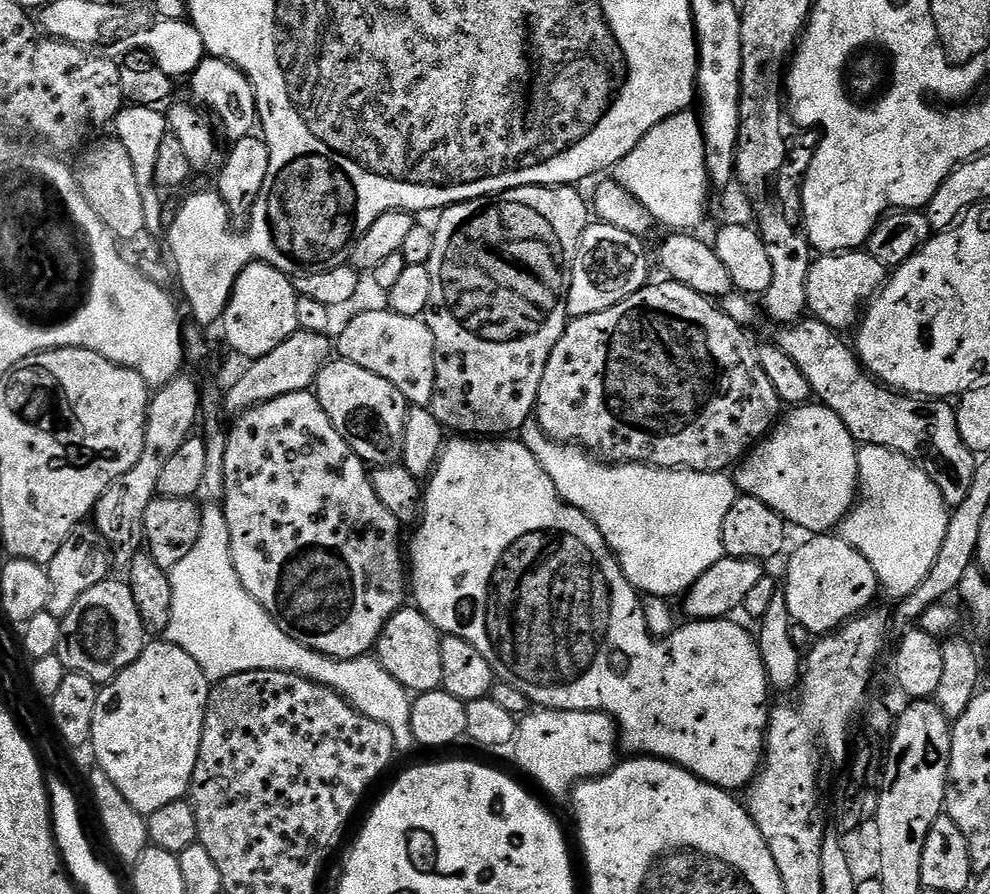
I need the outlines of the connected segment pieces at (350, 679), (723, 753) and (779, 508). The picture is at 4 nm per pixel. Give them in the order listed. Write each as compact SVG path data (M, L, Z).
M211 502L205 503L200 510L200 533L198 534L198 542L194 542L194 550L190 550L190 554L186 554L186 558L182 558L182 562L178 562L178 566L170 569L170 575L173 588L173 604L170 614L170 622L164 632L169 644L178 646L182 650L186 650L186 654L190 654L190 658L194 658L194 662L198 662L198 666L203 670L209 681L215 682L224 680L227 676L234 674L242 674L243 672L257 672L258 670L270 670L271 672L293 672L299 676L305 676L311 680L316 680L322 686L333 688L343 700L350 701L359 712L366 714L366 718L374 718L374 722L382 722L382 726L386 726L386 730L390 730L390 734L394 734L394 742L397 749L401 753L408 752L414 748L412 731L410 730L410 710L412 709L413 697L410 695L407 688L404 688L398 678L394 678L385 668L380 665L379 660L375 655L369 654L359 656L353 660L333 660L330 656L323 656L321 652L310 650L306 646L302 646L298 642L294 642L294 638L290 638L290 634L286 634L286 630L282 630L282 626L278 626L278 622L267 610L265 610L259 602L257 602L251 594L246 590L246 586L242 586L242 582L238 578L238 570L234 570L232 565L232 555L230 554L230 526L226 526L226 514L223 507L219 504Z
M449 439L436 462L435 472L423 489L422 515L414 531L412 560L410 556L410 596L411 599L412 596L416 599L413 600L415 607L444 636L457 636L470 642L470 646L474 646L474 650L478 650L478 654L482 654L482 658L490 662L497 681L522 690L522 694L526 694L526 698L536 706L560 708L563 712L582 710L608 713L616 721L619 743L628 754L669 760L671 764L680 765L704 783L725 790L744 790L751 784L762 763L770 715L770 685L757 637L753 633L751 636L742 625L735 624L735 619L725 618L688 622L685 623L685 628L677 627L663 638L654 638L646 626L641 597L632 583L624 577L622 566L616 560L616 553L612 551L606 538L602 538L596 523L582 510L570 506L560 497L550 474L546 474L538 458L534 458L534 454L519 439Z
M809 402L783 413L782 419L772 431L740 461L734 479L737 489L743 495L758 498L758 502L766 502L766 506L783 516L789 525L797 524L805 528L808 534L828 534L843 522L858 499L860 475L857 451L856 440L850 430L846 430L842 418L838 418L834 410L825 408L819 402Z

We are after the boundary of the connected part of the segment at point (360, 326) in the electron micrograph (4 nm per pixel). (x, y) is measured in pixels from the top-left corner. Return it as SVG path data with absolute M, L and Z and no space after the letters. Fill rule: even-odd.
M370 310L366 314L358 314L354 322L346 325L335 337L334 348L339 359L354 362L354 366L362 366L362 370L370 370L370 374L378 374L378 378L386 378L402 390L409 405L426 408L431 405L432 395L436 389L436 343L434 334L430 334L430 326L419 316L403 316L391 310L379 312Z

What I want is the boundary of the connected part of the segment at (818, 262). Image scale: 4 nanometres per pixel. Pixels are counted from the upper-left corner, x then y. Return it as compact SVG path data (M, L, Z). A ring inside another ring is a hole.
M866 250L821 255L813 259L806 282L808 312L831 328L851 329L861 319L862 309L869 303L870 294L879 292L888 283L889 275L889 269Z

